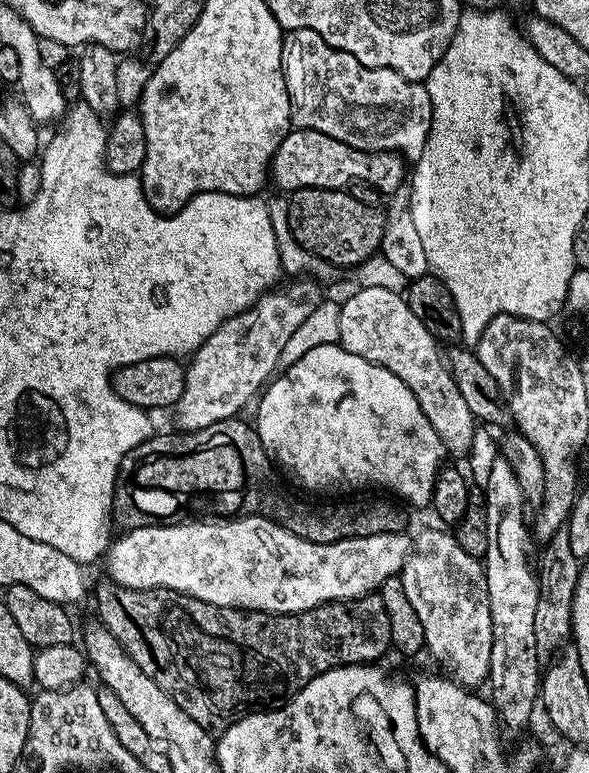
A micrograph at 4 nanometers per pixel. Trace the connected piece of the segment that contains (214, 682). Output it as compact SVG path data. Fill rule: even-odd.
M103 583L98 585L97 588L95 585L94 588L94 596L96 592L96 608L100 611L99 619L110 630L110 634L114 634L114 638L118 638L118 642L124 647L126 654L130 658L134 658L134 662L138 662L138 666L142 670L146 670L146 674L150 674L150 678L154 678L154 682L158 682L158 686L162 690L166 690L166 694L170 694L170 698L174 698L174 702L178 702L178 706L182 710L186 710L186 714L190 714L190 718L194 718L194 722L198 722L198 726L209 730L223 730L229 728L234 722L241 720L243 716L279 708L281 704L287 704L293 696L297 696L315 676L322 675L326 670L341 668L343 664L380 662L380 659L384 656L384 651L389 651L392 648L390 618L386 618L386 606L382 606L382 598L379 594L361 596L359 600L319 604L317 608L311 608L305 612L273 614L270 612L249 611L240 617L239 635L231 637L226 635L224 631L216 634L218 628L212 628L212 626L216 626L212 620L206 620L206 622L202 620L202 601L198 598L183 596L181 592L175 592L169 588L124 588L121 584Z

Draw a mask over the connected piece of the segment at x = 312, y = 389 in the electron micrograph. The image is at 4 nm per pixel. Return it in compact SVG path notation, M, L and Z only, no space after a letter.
M339 343L314 346L314 350L302 354L298 362L287 365L283 371L259 393L254 419L264 451L279 467L281 464L292 472L293 478L312 492L332 492L349 484L352 488L364 488L360 490L385 488L393 492L388 493L393 497L401 496L396 498L405 505L413 504L416 508L427 509L431 505L434 482L445 463L446 449L442 438L438 438L438 430L430 426L430 418L422 414L418 398L414 398L402 378L390 374L380 364L350 354Z

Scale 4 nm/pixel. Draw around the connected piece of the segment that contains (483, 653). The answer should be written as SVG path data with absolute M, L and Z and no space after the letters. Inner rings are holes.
M439 527L415 537L414 551L409 555L399 573L406 598L418 613L424 631L424 647L427 655L432 655L440 664L449 668L451 679L457 684L476 690L487 681L490 666L490 646L492 645L492 623L490 622L490 594L486 586L483 563L477 557L466 554L451 531Z

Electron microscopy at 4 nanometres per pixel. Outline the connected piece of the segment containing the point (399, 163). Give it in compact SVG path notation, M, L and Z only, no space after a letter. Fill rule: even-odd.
M293 127L282 138L278 150L272 159L270 169L270 180L274 185L277 184L279 191L284 194L291 194L299 188L320 187L320 188L339 188L347 189L350 182L363 182L376 187L382 194L396 192L400 188L400 183L406 180L406 161L403 156L395 152L360 152L354 146L346 142L338 142L338 138L330 138L330 134L322 134L318 130L309 128Z

